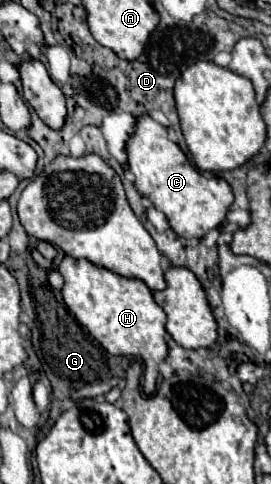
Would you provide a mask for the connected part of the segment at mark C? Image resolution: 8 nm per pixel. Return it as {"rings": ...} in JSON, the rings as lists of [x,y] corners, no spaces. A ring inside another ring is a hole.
{"rings":[[[136,117],[134,135],[126,141],[128,169],[134,175],[134,185],[158,211],[162,211],[170,227],[186,239],[202,239],[210,229],[216,229],[232,205],[232,189],[220,177],[206,177],[196,171],[182,149],[168,139],[166,127],[152,117]]]}

